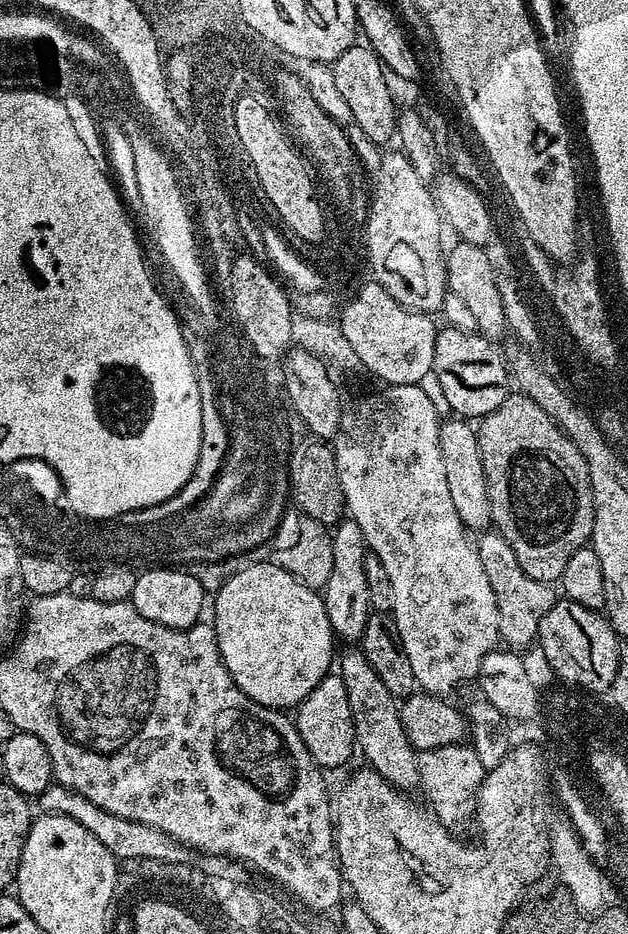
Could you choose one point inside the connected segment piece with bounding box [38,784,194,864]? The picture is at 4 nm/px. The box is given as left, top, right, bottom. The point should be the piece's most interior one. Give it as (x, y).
(127, 840)

